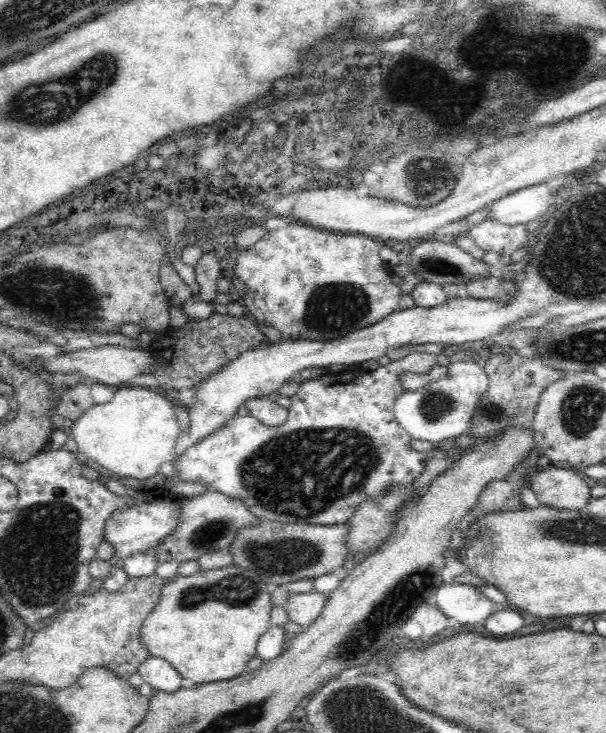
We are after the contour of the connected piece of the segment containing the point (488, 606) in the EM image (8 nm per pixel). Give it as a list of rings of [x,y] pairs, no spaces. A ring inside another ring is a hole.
[[[452,582],[451,584],[443,584],[438,586],[435,591],[435,605],[442,611],[446,618],[454,618],[456,624],[478,624],[480,626],[482,622],[494,613],[496,610],[494,604],[485,598],[484,594],[481,594],[479,590],[475,589],[475,586],[470,584],[457,584]]]

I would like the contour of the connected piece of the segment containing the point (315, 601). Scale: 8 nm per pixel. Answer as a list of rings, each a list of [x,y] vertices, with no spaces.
[[[315,589],[308,594],[291,594],[285,606],[288,620],[306,630],[319,617],[327,601],[328,595],[320,594]]]

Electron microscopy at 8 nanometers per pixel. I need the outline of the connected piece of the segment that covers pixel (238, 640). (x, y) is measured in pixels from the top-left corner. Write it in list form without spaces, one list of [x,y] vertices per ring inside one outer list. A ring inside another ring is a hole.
[[[230,565],[226,568],[200,570],[190,576],[177,576],[171,584],[165,585],[159,604],[145,618],[142,628],[140,628],[140,641],[146,645],[148,654],[155,658],[166,660],[182,678],[190,678],[194,686],[206,683],[215,683],[221,680],[230,680],[244,674],[248,669],[247,665],[250,660],[256,656],[256,646],[259,638],[271,627],[270,612],[273,609],[271,604],[271,587],[268,582],[260,577],[259,573],[252,569],[239,568],[239,566]]]

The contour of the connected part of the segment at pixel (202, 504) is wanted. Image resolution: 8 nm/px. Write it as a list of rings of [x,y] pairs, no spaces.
[[[206,491],[201,495],[196,495],[186,500],[182,504],[182,514],[180,514],[181,524],[177,530],[172,532],[166,539],[162,540],[157,546],[157,566],[167,561],[176,561],[181,564],[187,560],[198,561],[200,556],[210,552],[227,549],[228,546],[237,538],[237,535],[243,530],[252,528],[252,526],[260,525],[263,520],[259,520],[240,499],[232,499],[226,493],[216,491]]]

